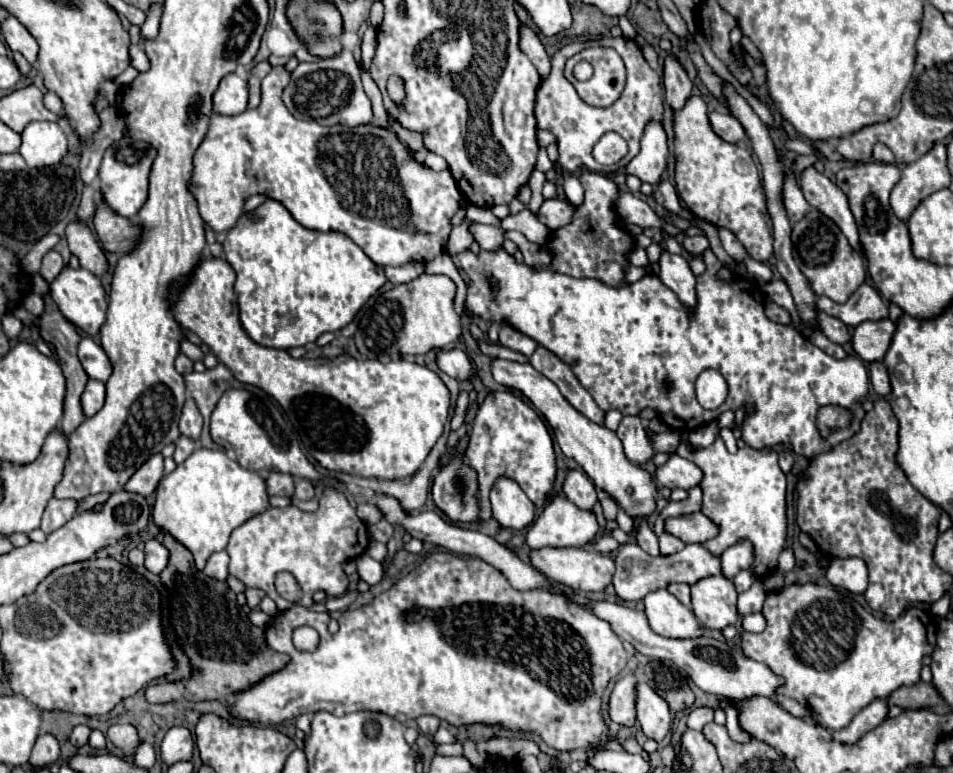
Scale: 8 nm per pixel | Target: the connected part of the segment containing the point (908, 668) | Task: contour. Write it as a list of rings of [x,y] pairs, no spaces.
[[[794,584],[780,592],[768,594],[762,614],[766,616],[766,630],[760,634],[742,632],[742,650],[752,660],[764,662],[774,672],[786,678],[786,688],[778,692],[778,702],[792,716],[802,718],[802,704],[810,704],[818,712],[818,724],[828,730],[842,730],[850,720],[868,704],[880,698],[888,698],[902,686],[914,686],[920,680],[922,658],[930,656],[936,648],[936,619],[917,607],[909,607],[896,620],[880,620],[870,610],[862,608],[850,594],[838,592],[830,586],[818,584]]]

